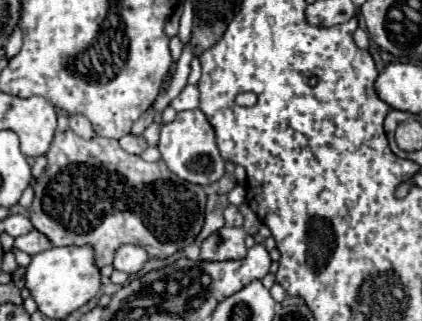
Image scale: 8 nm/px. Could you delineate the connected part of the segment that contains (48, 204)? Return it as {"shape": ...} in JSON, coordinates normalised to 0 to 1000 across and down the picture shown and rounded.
{"shape":[[[152,405],[133,417],[109,492],[114,511],[100,536],[109,548],[95,548],[81,573],[85,611],[71,636],[71,692],[128,766],[213,766],[223,779],[223,816],[232,835],[265,822],[275,779],[294,760],[322,760],[360,804],[403,804],[431,773],[460,760],[483,704],[483,586],[422,555],[384,498],[346,505],[322,480],[303,480],[284,461],[280,436],[242,424],[199,436],[171,405]]]}

